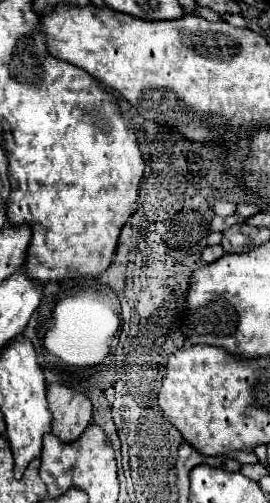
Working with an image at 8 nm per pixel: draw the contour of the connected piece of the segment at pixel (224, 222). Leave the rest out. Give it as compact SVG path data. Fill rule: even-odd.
M232 215L232 217L214 217L212 221L210 221L210 231L224 231L224 229L228 229L230 225L234 225L234 223L240 223L240 221L244 221L242 217L238 217L238 215Z

